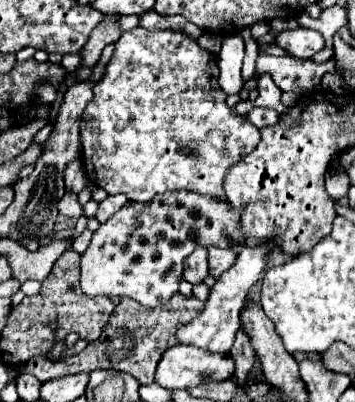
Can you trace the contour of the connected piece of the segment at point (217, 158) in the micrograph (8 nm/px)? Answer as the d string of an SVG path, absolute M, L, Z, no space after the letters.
M133 28L130 31L123 32L115 44L113 55L107 64L107 68L105 68L101 82L97 84L97 88L93 88L93 102L89 102L83 110L83 114L81 114L81 160L85 164L89 182L105 188L107 194L125 194L131 202L147 202L155 194L163 194L163 192L169 192L173 188L205 192L205 194L211 194L211 196L225 196L223 180L225 180L227 168L231 164L235 164L235 160L239 160L239 156L253 152L255 144L259 144L261 134L259 134L259 128L253 126L247 120L247 116L235 114L227 106L227 102L225 102L227 94L219 88L217 80L219 80L217 58L213 58L211 52L203 50L193 36L189 36L185 32L175 32L175 30L151 32L151 30L145 30L145 28Z

